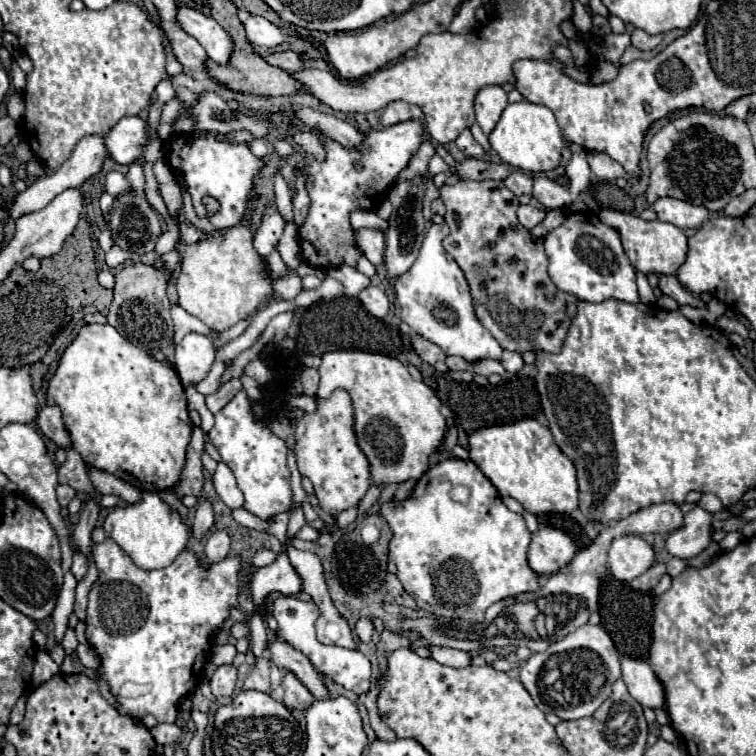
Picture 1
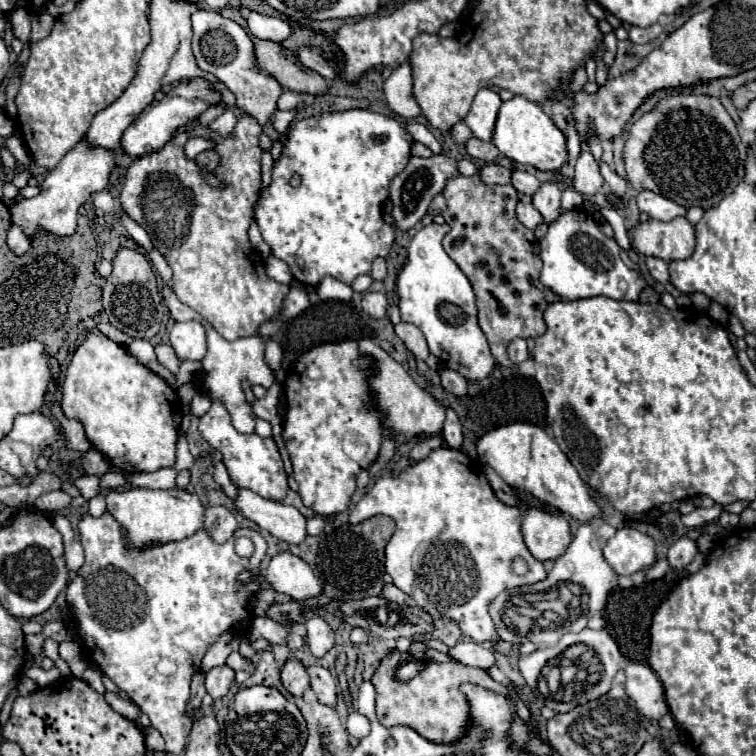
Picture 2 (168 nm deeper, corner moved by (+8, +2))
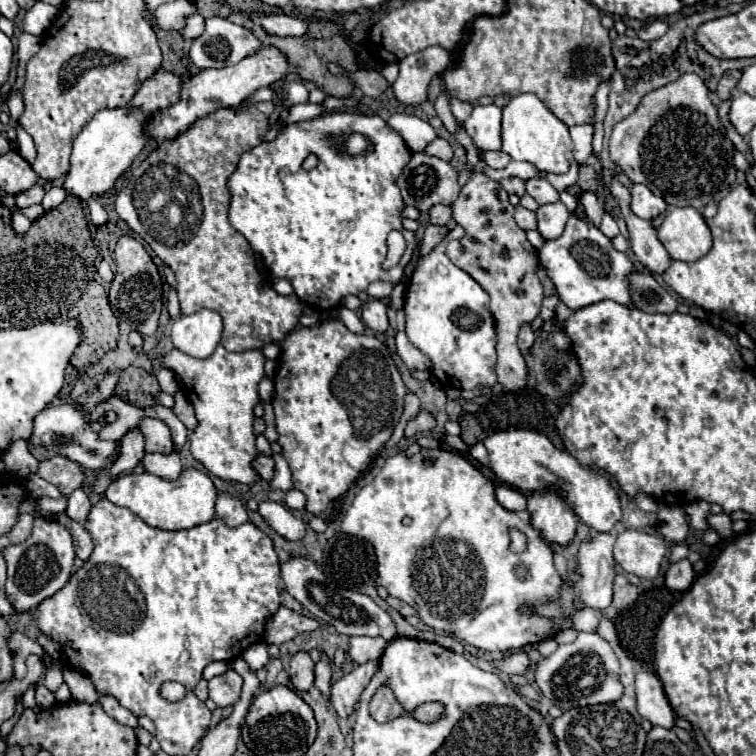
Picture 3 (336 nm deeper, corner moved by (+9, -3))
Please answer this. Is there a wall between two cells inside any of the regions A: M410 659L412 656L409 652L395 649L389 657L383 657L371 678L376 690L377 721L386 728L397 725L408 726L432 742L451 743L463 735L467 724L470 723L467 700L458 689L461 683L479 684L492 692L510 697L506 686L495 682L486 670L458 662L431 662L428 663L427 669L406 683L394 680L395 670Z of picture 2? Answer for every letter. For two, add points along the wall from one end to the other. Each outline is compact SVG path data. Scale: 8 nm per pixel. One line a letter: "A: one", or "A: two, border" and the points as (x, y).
A: one

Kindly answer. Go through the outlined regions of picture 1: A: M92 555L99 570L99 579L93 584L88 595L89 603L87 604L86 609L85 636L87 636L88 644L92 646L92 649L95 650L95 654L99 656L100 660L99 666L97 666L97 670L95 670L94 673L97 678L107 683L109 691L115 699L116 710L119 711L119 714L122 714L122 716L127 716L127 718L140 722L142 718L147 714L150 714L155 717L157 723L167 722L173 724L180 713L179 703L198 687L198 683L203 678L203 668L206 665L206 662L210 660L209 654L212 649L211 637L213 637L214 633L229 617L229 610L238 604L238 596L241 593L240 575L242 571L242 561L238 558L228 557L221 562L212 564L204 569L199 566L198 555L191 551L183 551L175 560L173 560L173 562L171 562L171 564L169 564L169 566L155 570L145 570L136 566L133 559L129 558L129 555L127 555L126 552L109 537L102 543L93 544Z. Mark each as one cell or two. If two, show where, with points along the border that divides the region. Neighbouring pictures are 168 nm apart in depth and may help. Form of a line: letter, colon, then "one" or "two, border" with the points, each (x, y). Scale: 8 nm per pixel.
A: one

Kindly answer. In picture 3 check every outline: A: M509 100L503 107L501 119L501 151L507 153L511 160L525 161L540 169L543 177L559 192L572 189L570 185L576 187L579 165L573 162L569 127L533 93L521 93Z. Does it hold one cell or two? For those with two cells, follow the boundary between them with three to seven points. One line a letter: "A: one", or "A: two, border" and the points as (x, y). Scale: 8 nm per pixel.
A: two, border (572, 161), (568, 169), (563, 173), (548, 172), (543, 174)

